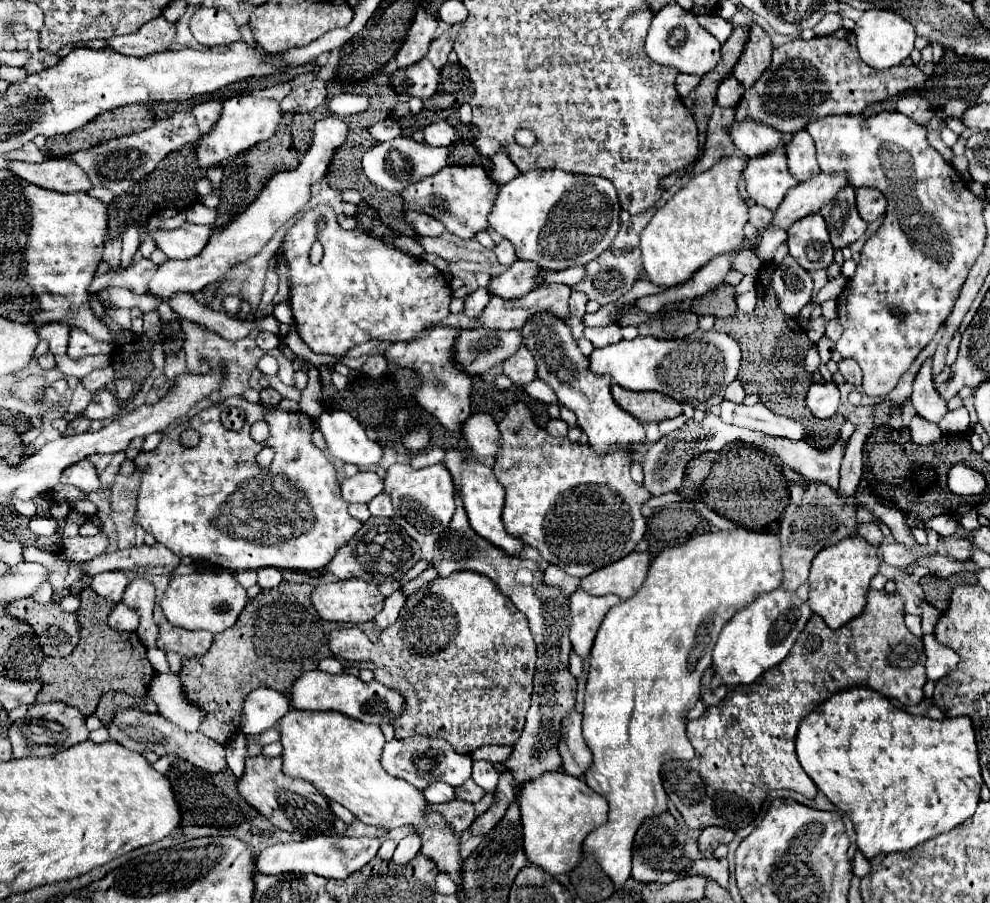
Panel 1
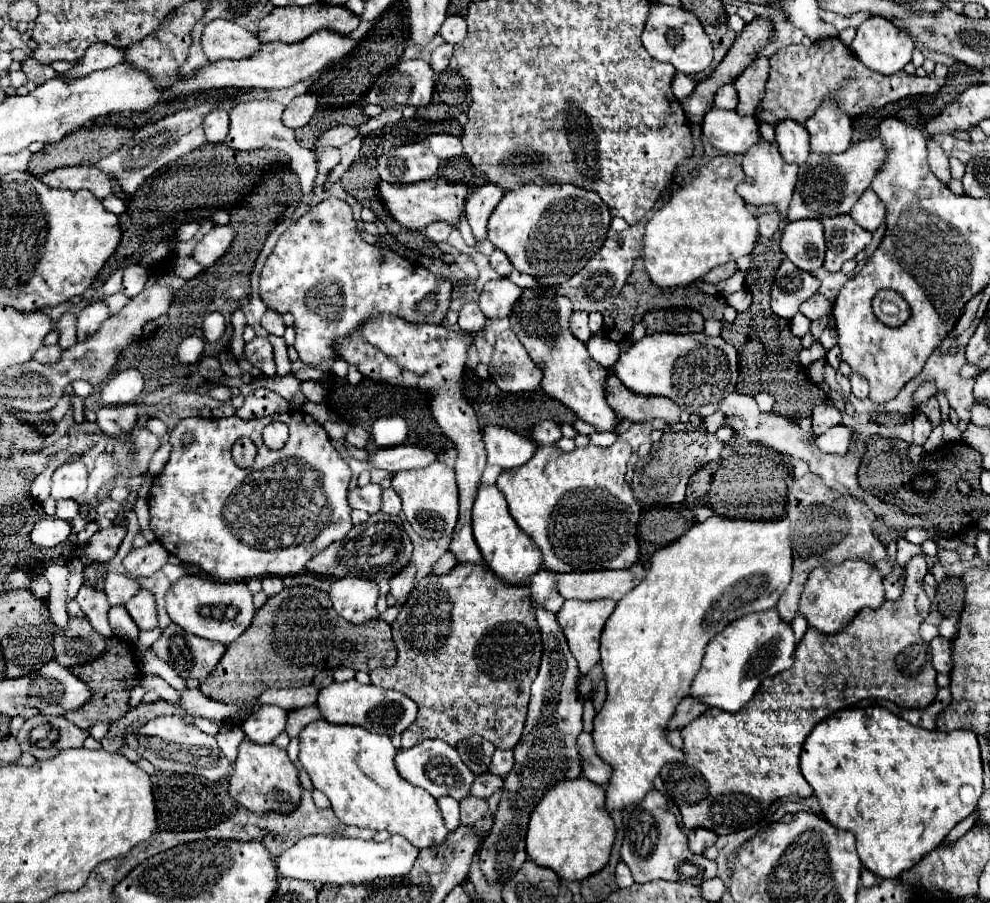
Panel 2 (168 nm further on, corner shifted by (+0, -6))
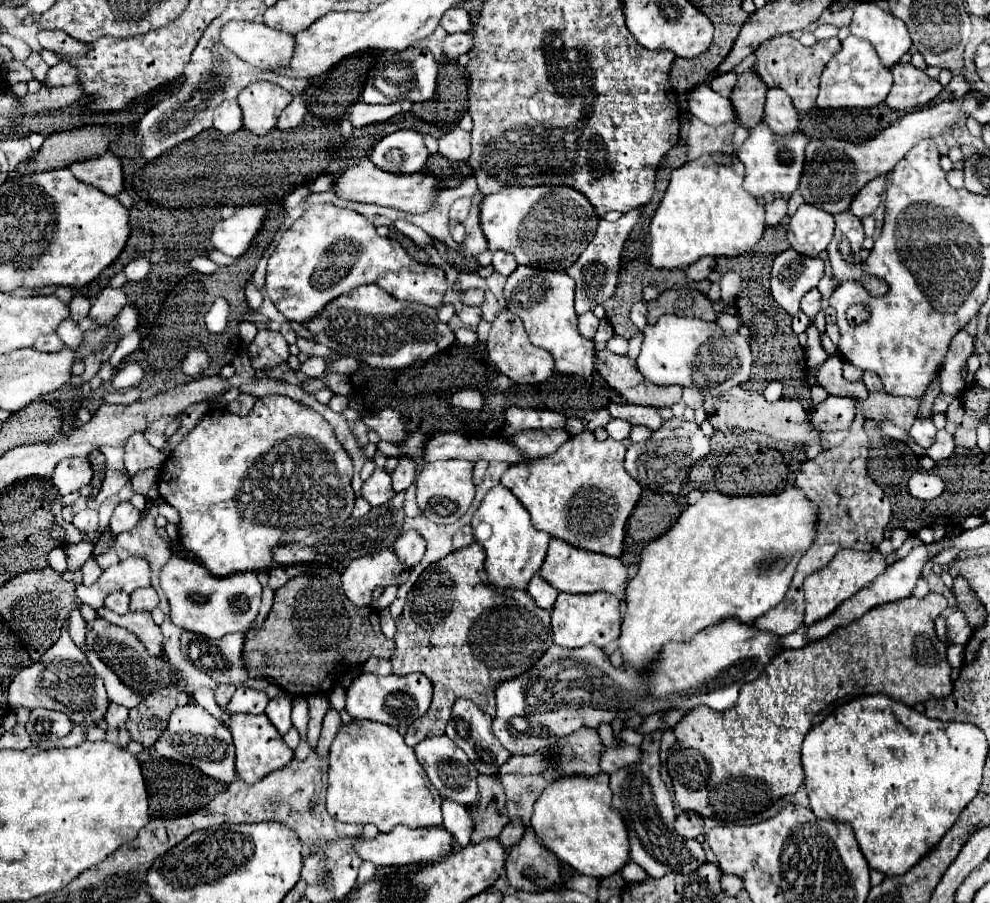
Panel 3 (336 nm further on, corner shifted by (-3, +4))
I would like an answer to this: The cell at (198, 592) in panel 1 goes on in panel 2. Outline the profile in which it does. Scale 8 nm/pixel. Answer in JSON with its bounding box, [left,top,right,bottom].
[166,575,256,645]

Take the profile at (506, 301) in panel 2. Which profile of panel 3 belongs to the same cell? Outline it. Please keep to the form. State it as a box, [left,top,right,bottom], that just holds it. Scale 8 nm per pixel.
[461,289,483,305]

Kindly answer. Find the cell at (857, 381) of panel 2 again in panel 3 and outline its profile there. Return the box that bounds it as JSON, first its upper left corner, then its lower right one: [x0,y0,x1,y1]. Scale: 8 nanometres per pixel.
[863,371,883,393]

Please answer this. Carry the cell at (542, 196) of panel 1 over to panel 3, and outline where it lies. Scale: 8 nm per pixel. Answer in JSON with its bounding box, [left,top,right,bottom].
[479,187,597,271]

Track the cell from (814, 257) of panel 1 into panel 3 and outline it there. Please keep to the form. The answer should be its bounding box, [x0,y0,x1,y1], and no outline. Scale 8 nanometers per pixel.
[787,203,835,257]

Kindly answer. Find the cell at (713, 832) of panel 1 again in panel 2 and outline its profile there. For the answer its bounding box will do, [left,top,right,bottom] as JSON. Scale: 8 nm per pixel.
[688,829,718,853]

